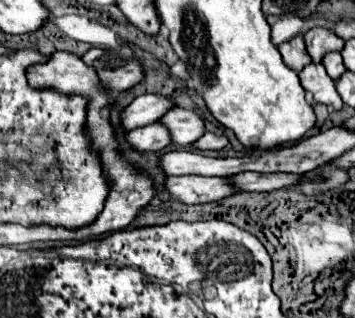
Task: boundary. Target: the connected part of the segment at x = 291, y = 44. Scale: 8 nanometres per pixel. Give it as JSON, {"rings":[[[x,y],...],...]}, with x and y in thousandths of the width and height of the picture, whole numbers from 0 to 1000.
{"rings":[[[839,113],[839,119],[823,119],[823,126],[800,132],[800,138],[789,138],[783,157],[789,157],[789,170],[794,170],[800,201],[806,201],[811,214],[834,220],[834,226],[851,226],[851,214],[879,195],[873,176],[868,176],[868,164],[862,164],[856,126],[851,126],[845,113]]]}

